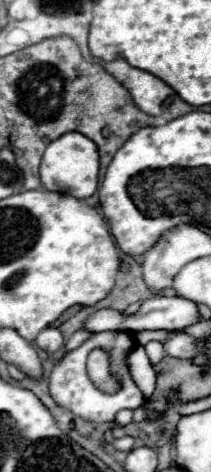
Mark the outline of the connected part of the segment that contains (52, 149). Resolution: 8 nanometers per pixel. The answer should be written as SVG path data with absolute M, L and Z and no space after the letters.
M69 131L59 139L51 141L43 153L41 183L49 191L59 191L73 195L77 199L87 199L97 189L97 177L99 177L99 149L89 137L77 131Z

